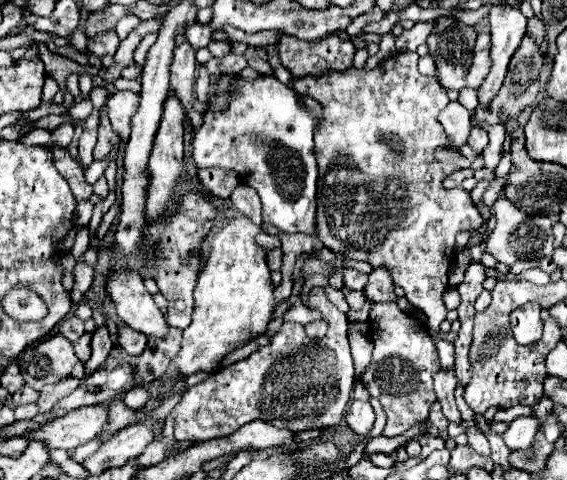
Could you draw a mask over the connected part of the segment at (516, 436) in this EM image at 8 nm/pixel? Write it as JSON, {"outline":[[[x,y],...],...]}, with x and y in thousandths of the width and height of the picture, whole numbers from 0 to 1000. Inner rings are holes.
{"outline":[[[907,871],[903,879],[896,879],[896,892],[885,908],[889,925],[910,942],[910,938],[931,938],[938,933],[938,921],[942,921],[942,908],[949,900],[949,892],[956,888],[956,875],[952,871]]]}

